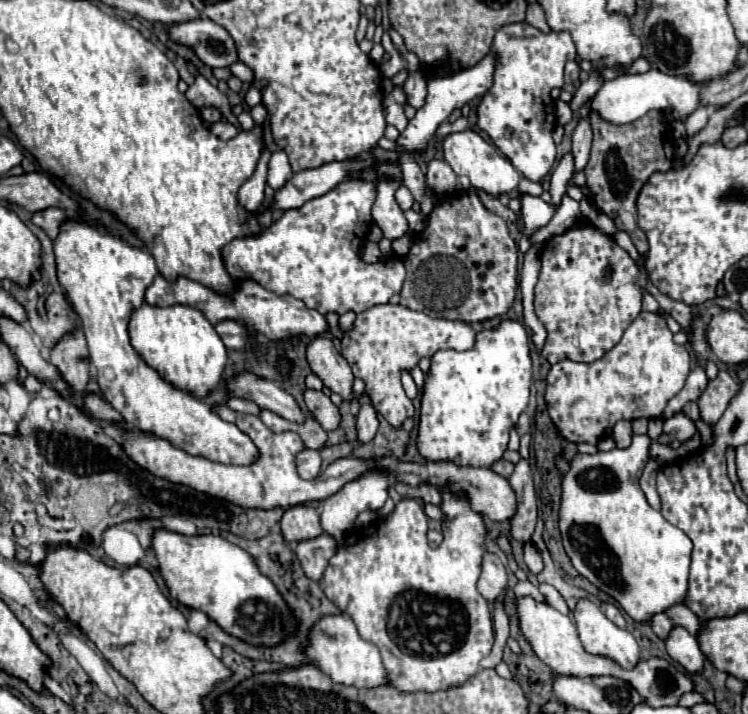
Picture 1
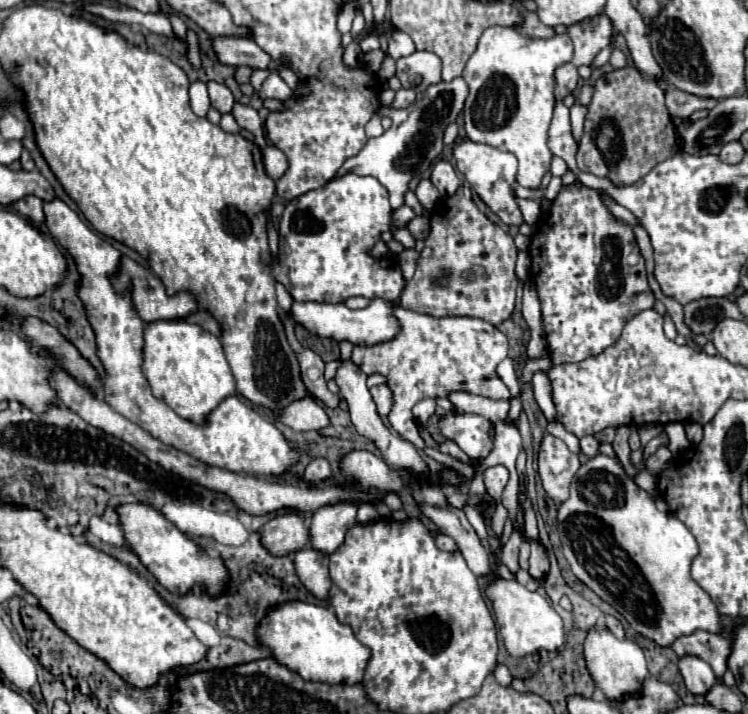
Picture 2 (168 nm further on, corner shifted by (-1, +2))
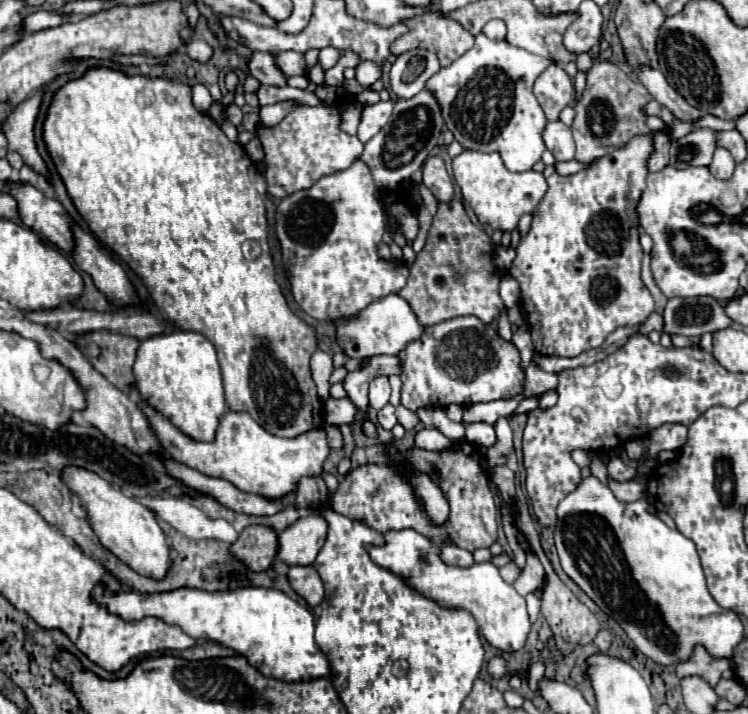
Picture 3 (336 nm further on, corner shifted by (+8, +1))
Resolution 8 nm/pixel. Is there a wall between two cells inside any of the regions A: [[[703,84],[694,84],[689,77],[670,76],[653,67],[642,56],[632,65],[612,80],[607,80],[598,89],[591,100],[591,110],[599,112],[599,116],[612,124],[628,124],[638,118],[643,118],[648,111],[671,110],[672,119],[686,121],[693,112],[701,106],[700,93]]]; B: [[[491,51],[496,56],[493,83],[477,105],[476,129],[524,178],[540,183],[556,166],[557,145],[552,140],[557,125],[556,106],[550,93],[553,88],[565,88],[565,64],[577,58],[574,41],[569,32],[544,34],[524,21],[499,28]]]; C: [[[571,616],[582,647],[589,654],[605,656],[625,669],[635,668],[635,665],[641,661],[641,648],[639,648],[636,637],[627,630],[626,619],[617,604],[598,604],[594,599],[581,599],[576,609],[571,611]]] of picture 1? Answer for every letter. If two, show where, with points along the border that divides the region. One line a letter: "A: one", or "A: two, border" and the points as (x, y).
A: two, border (652, 68), (641, 73), (625, 72)
B: one
C: two, border (600, 604), (601, 611), (610, 620), (619, 627), (625, 628)

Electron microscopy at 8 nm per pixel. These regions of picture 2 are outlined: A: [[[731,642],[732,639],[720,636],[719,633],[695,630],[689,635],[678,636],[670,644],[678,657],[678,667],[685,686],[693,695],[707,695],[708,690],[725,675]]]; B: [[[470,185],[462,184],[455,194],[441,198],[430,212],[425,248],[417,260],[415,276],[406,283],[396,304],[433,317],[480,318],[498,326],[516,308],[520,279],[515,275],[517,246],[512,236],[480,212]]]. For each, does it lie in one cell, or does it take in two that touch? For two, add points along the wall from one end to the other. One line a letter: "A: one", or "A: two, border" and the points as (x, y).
A: two, border (678, 657), (684, 653), (697, 655), (710, 667), (718, 680)
B: one

